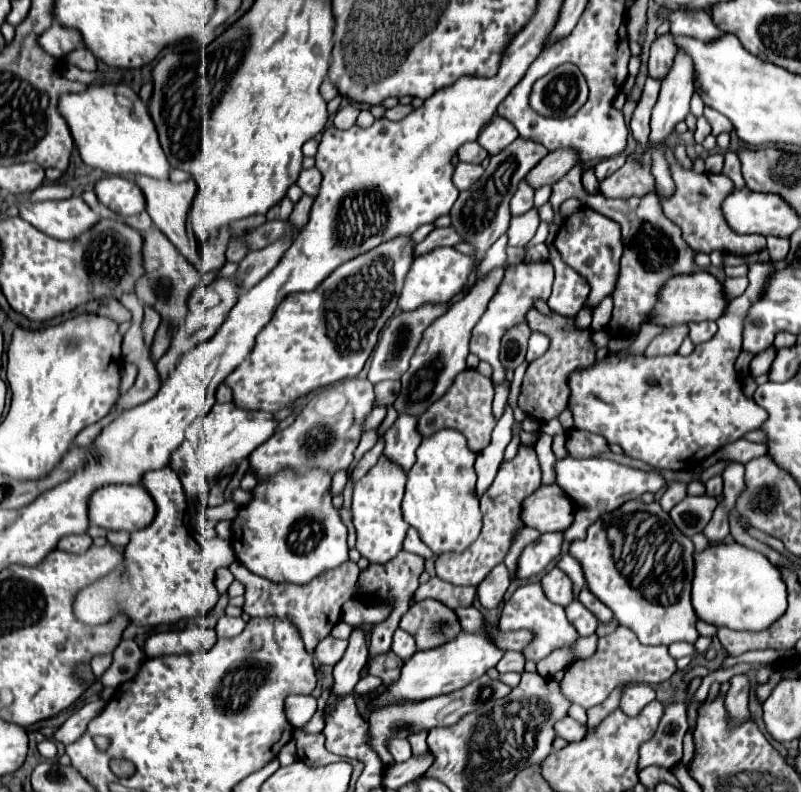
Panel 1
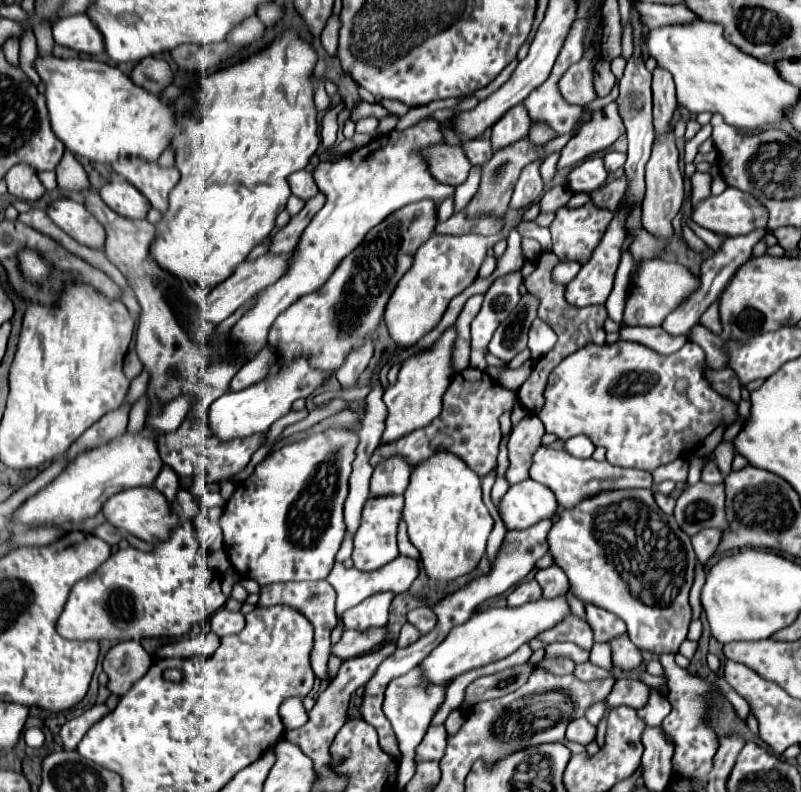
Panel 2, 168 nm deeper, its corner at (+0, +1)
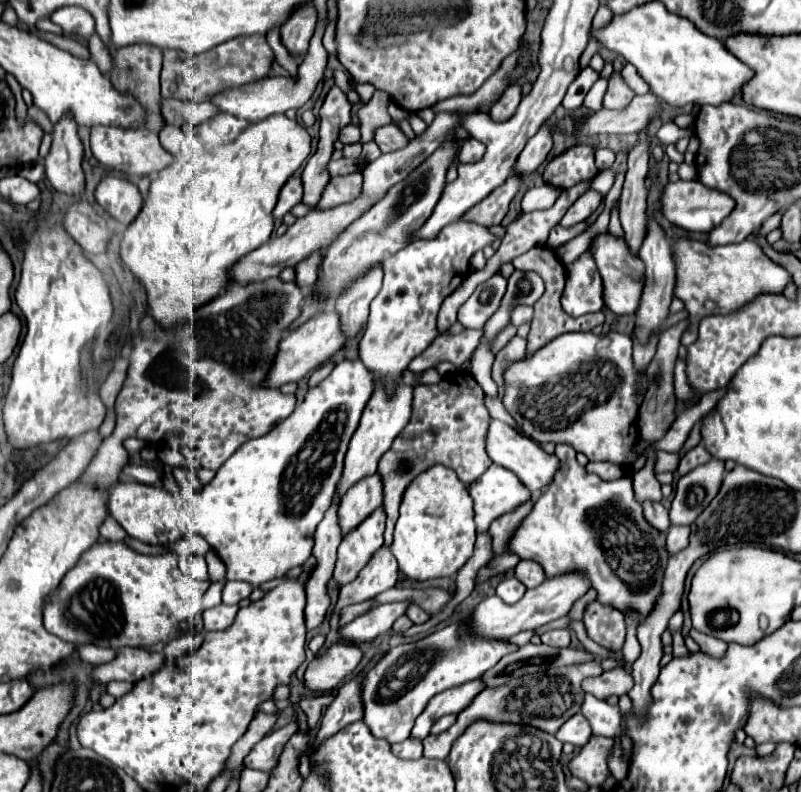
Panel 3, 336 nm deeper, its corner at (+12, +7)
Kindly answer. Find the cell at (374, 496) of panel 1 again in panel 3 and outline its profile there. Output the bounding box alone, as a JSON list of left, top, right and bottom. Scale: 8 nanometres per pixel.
[334,508,384,586]

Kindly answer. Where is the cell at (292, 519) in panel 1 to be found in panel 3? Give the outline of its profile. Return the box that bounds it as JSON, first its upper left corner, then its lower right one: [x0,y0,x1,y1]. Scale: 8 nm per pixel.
[188,358,372,588]

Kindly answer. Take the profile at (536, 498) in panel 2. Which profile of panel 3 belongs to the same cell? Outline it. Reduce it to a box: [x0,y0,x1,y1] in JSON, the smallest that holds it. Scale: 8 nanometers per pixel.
[468,464,530,532]

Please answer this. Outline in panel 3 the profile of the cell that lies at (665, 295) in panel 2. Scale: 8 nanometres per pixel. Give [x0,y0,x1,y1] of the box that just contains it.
[588,232,644,316]

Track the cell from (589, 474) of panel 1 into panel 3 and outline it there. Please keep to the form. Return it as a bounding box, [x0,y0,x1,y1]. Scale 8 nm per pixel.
[486,420,560,492]

